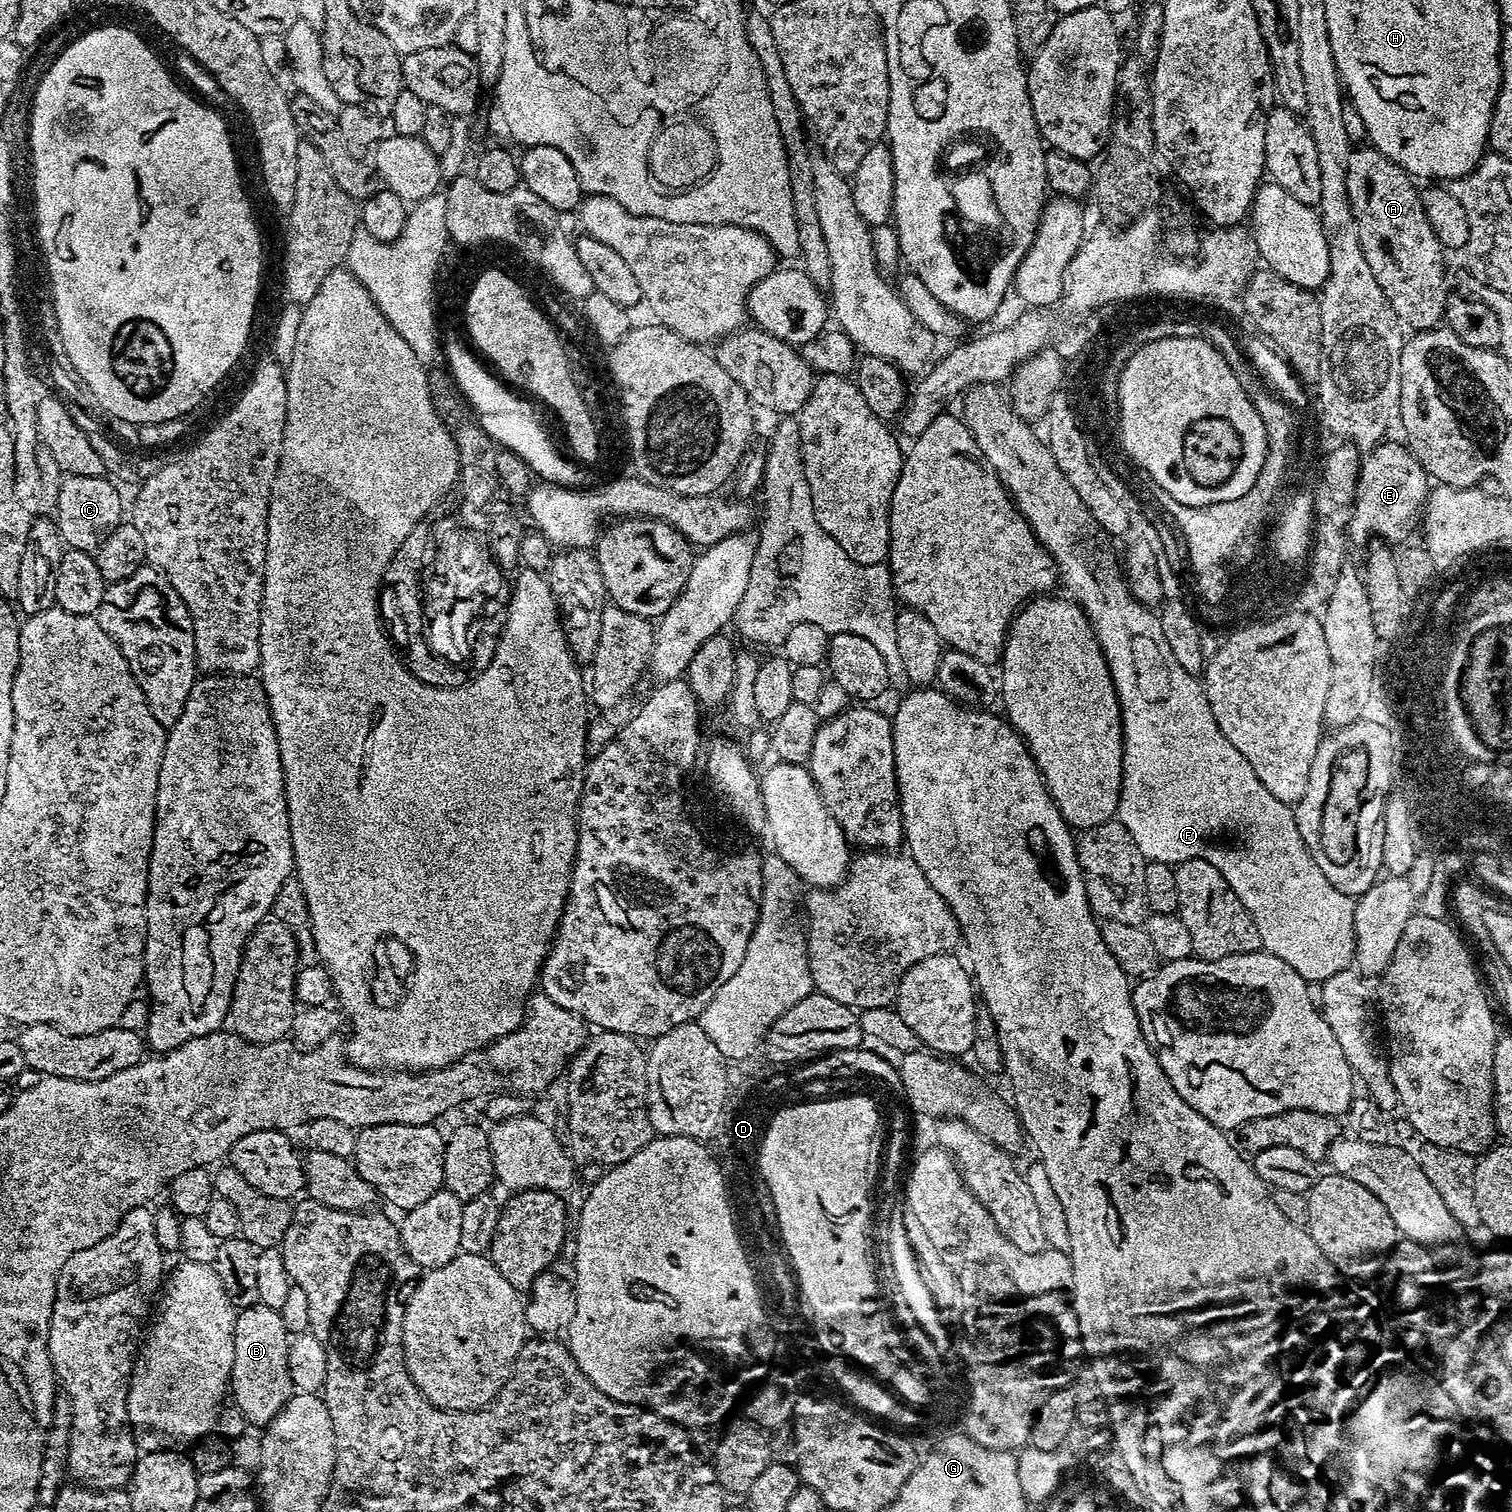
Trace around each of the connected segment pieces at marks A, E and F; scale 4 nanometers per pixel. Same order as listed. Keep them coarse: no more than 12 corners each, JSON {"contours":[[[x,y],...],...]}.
{"contours":[[[1377,148],[1348,154],[1362,254],[1397,320],[1445,319],[1446,249],[1417,185]],[[1403,443],[1359,465],[1353,535],[1411,528],[1430,477]],[[994,384],[962,419],[1094,630],[1145,861],[1210,862],[1263,951],[1356,955],[1334,890],[1203,683]]]}

